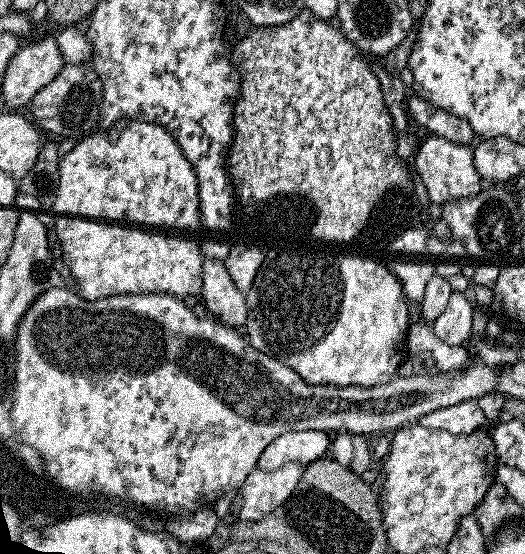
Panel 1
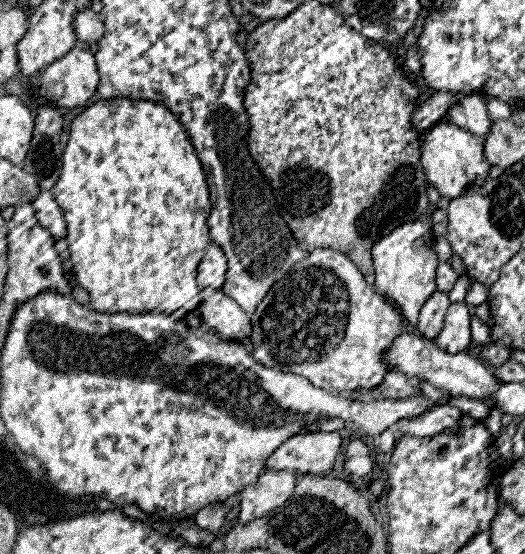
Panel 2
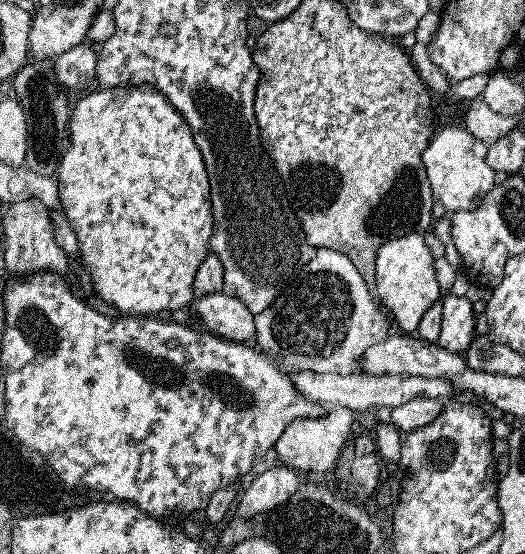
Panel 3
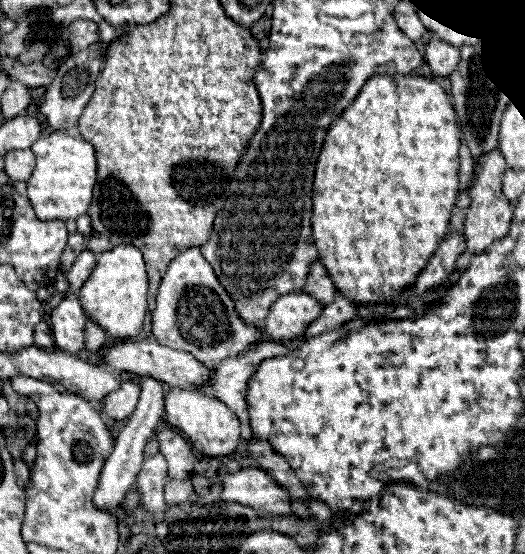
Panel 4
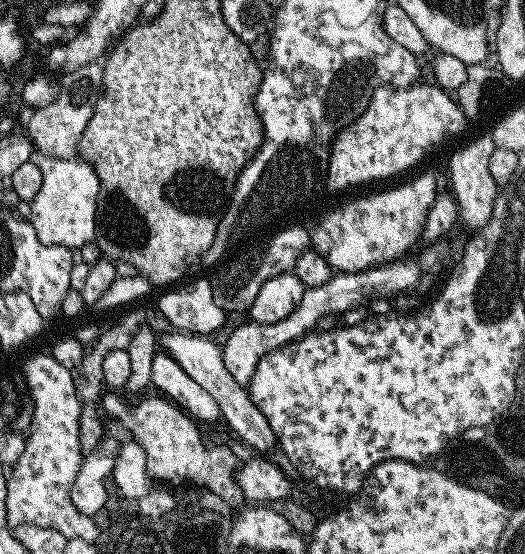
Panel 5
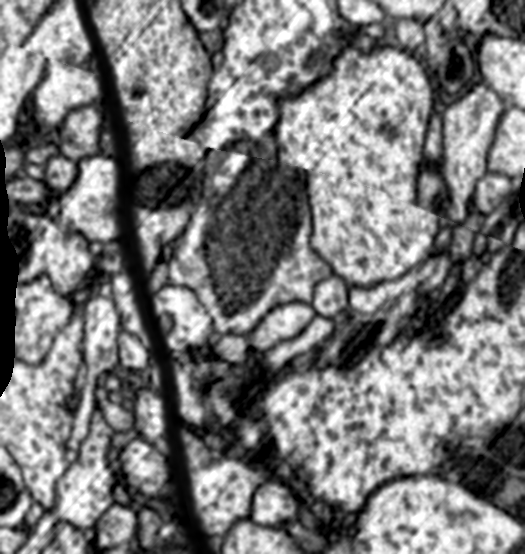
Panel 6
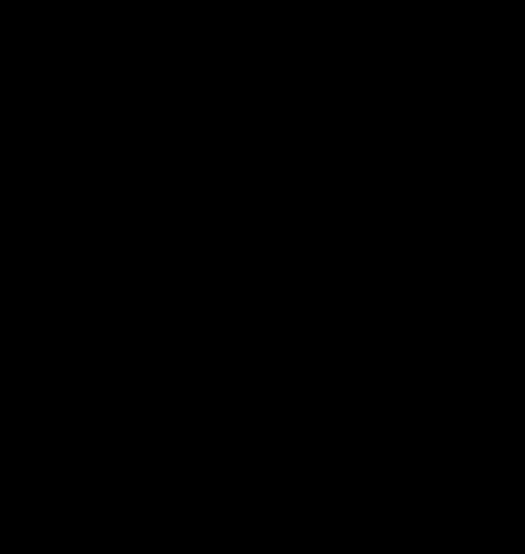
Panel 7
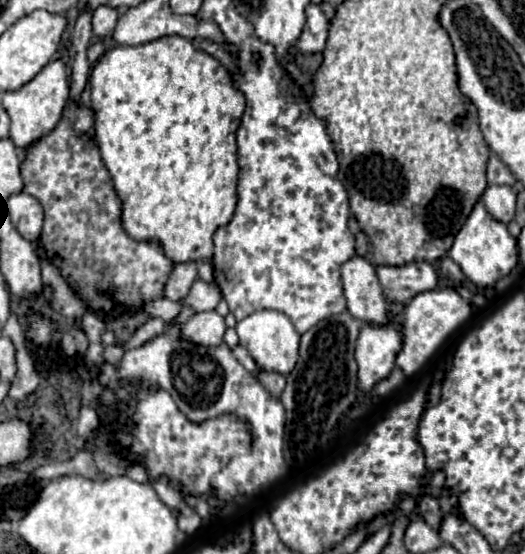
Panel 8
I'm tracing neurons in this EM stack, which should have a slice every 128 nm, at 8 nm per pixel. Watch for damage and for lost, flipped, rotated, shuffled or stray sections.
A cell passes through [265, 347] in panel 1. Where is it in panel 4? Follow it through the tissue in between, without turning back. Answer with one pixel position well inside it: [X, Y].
[194, 313]

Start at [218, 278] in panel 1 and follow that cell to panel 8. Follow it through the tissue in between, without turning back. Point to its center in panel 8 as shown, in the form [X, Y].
[269, 338]

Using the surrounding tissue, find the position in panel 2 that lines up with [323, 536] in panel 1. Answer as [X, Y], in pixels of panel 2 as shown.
[323, 543]

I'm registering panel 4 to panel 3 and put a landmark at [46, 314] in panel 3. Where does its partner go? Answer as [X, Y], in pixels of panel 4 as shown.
[478, 314]

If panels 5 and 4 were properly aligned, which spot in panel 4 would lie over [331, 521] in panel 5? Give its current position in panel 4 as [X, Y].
[338, 533]

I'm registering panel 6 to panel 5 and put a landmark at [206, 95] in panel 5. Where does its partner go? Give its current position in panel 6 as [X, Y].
[163, 80]

